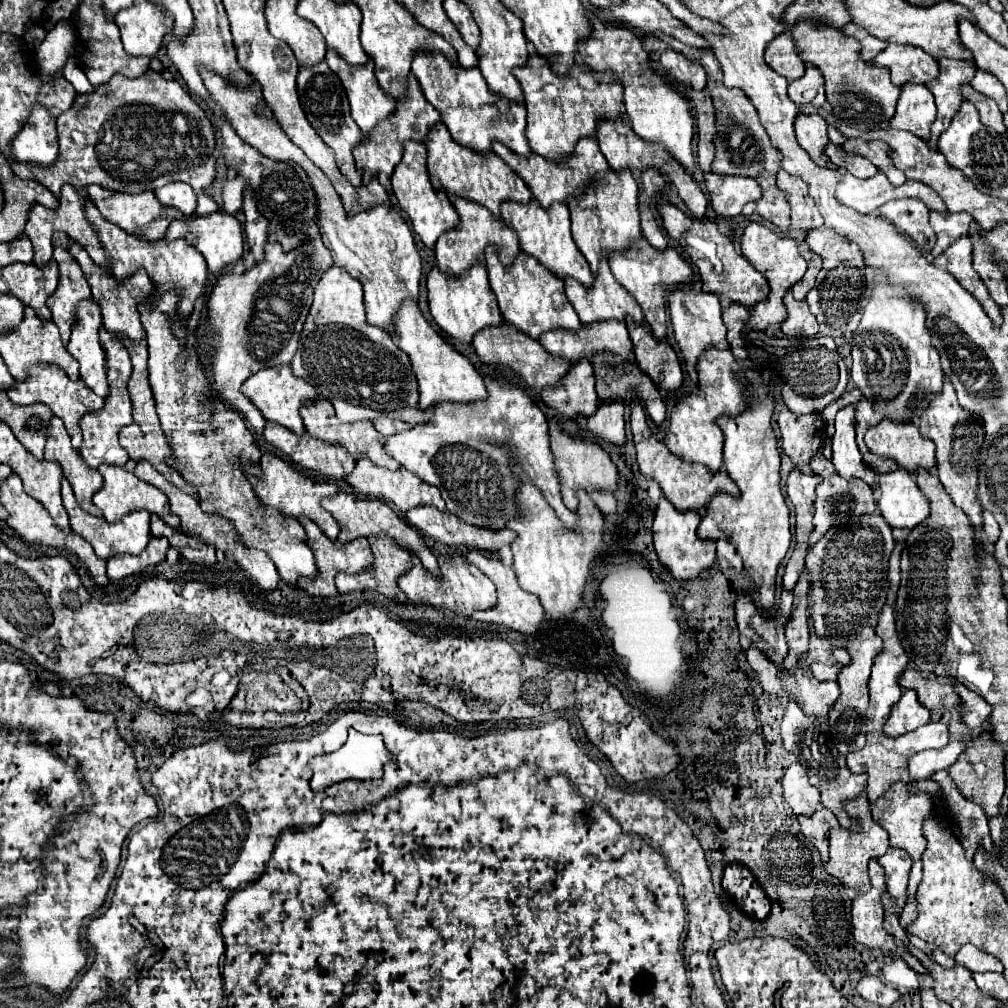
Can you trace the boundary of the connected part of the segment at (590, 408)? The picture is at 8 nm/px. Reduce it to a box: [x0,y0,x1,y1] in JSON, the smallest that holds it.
[542,359,598,417]

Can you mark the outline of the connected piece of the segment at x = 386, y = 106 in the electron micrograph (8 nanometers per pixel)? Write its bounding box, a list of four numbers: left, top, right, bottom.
[326,49,396,135]

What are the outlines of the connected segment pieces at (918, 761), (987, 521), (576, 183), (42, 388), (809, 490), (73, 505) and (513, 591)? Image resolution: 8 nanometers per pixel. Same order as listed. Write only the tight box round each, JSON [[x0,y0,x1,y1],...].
[[910,741,968,781],[982,511,1000,543],[492,137,608,209],[8,363,104,449],[783,469,820,591],[60,477,150,559],[466,551,544,635]]

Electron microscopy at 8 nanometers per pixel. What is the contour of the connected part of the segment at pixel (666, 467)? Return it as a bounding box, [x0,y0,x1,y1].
[630,399,738,511]

